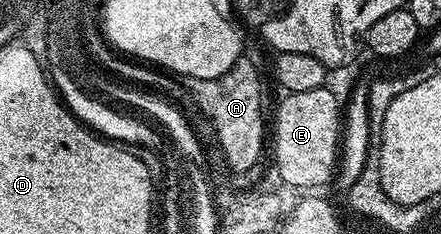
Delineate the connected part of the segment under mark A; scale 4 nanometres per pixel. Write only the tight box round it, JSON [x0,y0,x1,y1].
[184,56,267,171]

